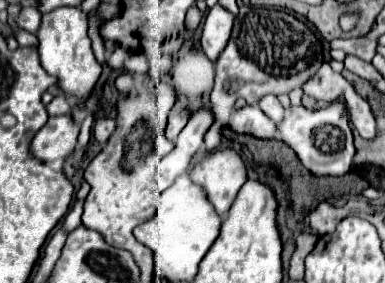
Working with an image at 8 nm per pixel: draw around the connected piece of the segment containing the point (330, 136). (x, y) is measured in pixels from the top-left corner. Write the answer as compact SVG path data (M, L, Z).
M332 102L320 110L306 110L306 108L288 108L282 124L278 126L280 140L284 140L300 158L300 162L314 174L314 176L344 176L352 168L352 160L356 154L352 130L348 124L348 114L342 114L344 102Z

